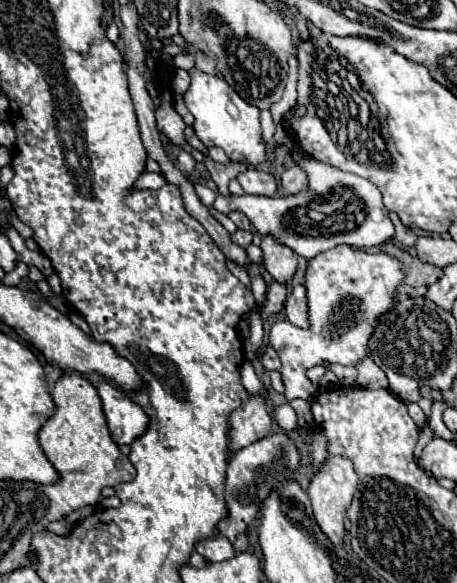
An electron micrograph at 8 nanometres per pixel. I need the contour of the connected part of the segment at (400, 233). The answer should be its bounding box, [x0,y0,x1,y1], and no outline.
[391,213,417,247]

